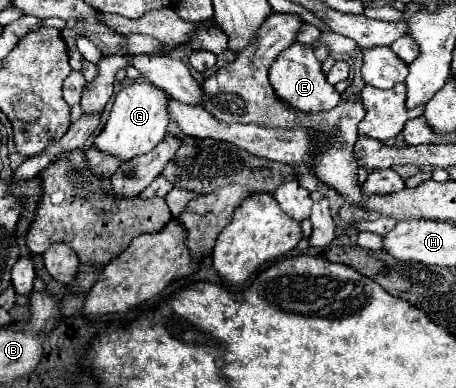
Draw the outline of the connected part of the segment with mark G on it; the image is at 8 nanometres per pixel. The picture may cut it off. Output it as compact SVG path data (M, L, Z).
M137 80L135 84L125 86L115 98L103 132L95 138L95 148L119 156L121 160L131 160L133 156L153 150L167 132L169 108L165 108L165 104L169 104L169 94L161 92L155 84Z

